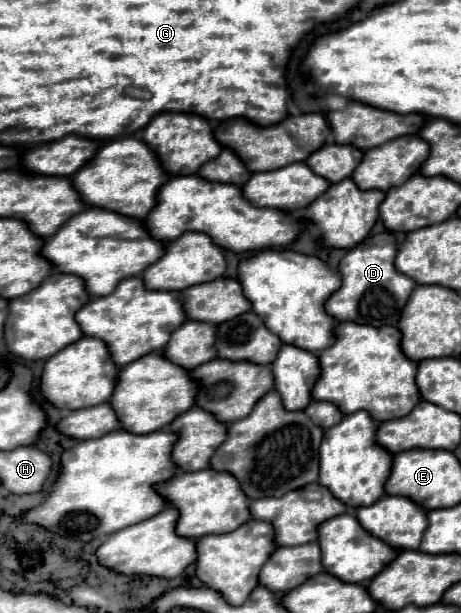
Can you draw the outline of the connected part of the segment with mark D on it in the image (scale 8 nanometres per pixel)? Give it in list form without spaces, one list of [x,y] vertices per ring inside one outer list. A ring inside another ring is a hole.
[[[389,231],[371,235],[357,247],[349,249],[339,263],[343,285],[327,299],[325,305],[327,313],[337,321],[355,321],[373,327],[399,325],[401,313],[417,283],[395,269],[395,257],[397,257],[397,239]]]

